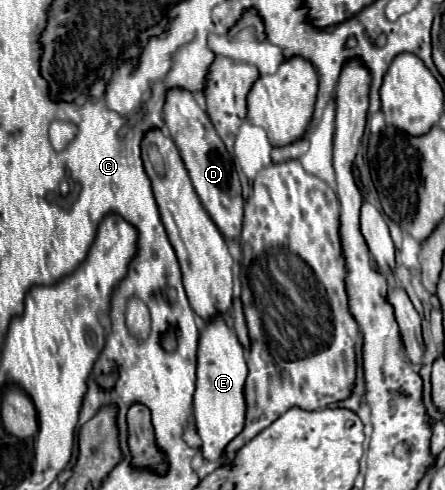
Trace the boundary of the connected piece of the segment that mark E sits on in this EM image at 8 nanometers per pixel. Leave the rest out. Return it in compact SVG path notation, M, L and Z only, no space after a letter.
M224 319L208 323L198 343L198 371L196 371L196 393L194 393L194 417L198 435L202 439L200 451L202 457L210 463L224 465L226 445L244 429L246 399L244 399L244 381L248 375L244 347L240 347L236 333Z

